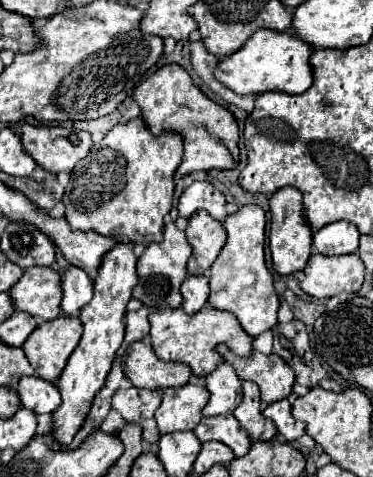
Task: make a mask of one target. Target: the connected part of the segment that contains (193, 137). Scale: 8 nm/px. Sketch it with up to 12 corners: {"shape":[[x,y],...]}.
{"shape":[[184,67],[134,89],[146,125],[184,137],[180,175],[234,169],[238,123]]}

